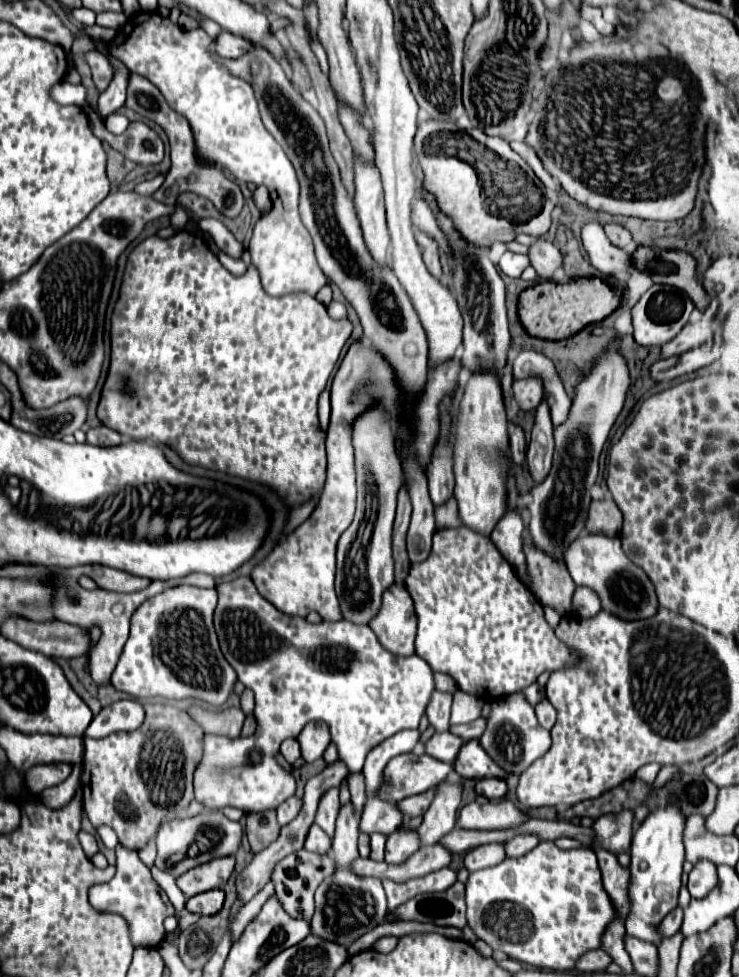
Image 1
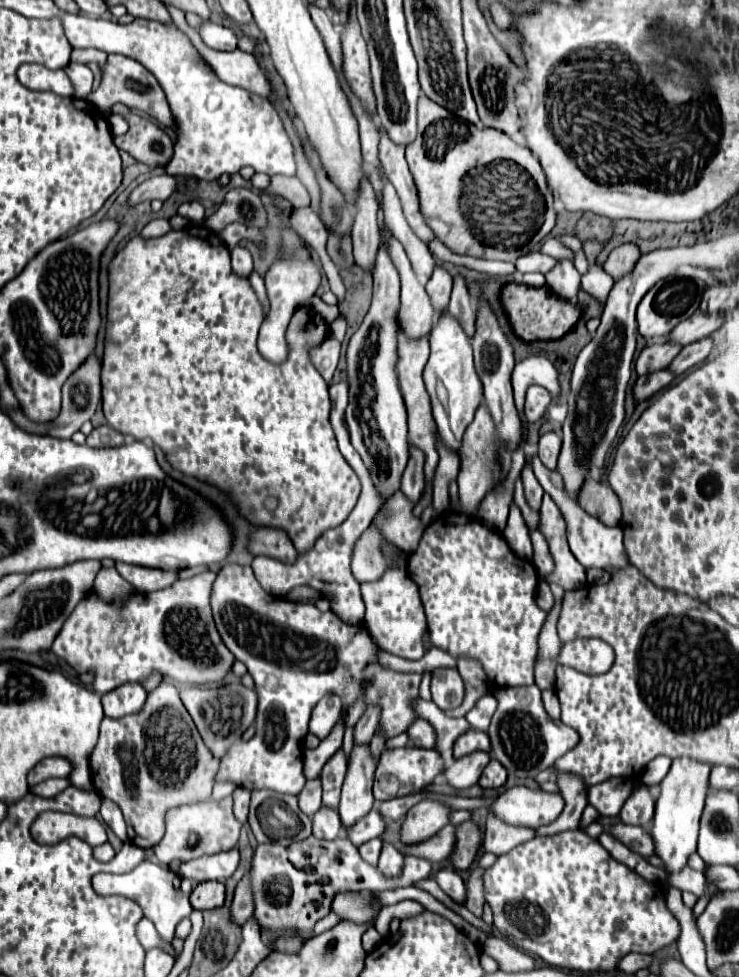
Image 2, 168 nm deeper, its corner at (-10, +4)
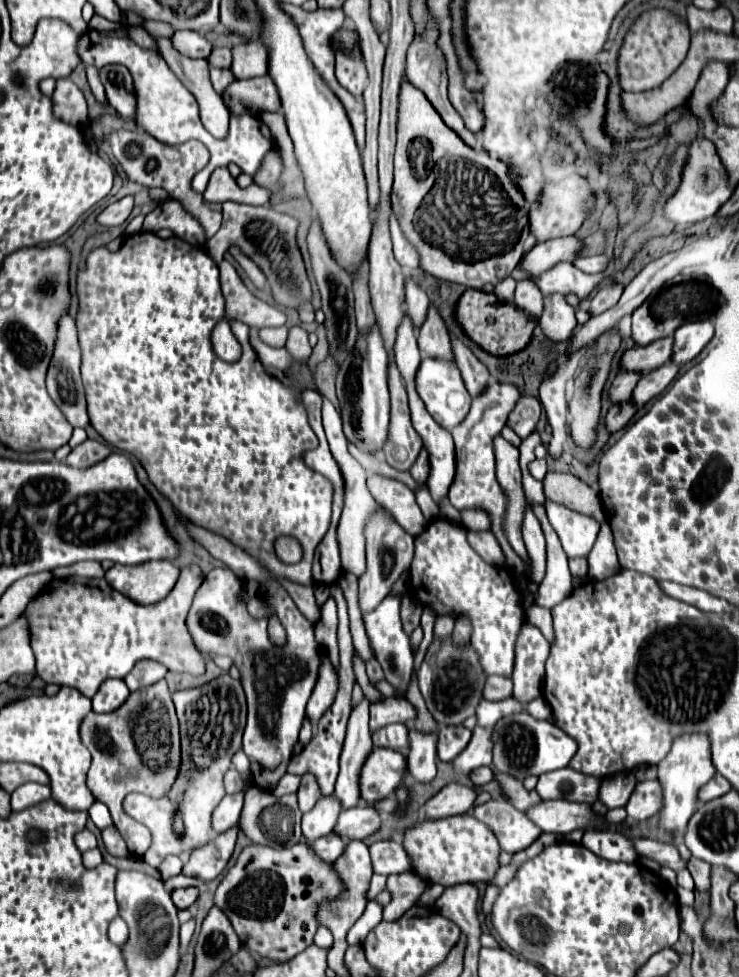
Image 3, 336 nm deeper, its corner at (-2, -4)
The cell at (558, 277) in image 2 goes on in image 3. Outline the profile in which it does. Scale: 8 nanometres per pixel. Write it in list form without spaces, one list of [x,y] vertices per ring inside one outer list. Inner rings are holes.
[[[545,296],[545,312],[539,318],[539,326],[543,334],[553,342],[565,342],[571,338],[577,320],[575,310],[565,302],[565,296]]]

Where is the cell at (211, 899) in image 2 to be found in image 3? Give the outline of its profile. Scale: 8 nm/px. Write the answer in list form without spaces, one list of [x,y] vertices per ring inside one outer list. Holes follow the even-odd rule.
[[[177,888],[171,892],[171,898],[177,908],[191,908],[197,902],[199,890],[197,888]]]

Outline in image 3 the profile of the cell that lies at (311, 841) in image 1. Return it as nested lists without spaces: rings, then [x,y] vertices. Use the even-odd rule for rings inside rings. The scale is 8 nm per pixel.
[[[331,794],[331,798],[321,798],[307,814],[303,814],[303,834],[307,836],[309,842],[327,836],[333,832],[333,826],[337,822],[337,816],[341,812],[339,798]]]

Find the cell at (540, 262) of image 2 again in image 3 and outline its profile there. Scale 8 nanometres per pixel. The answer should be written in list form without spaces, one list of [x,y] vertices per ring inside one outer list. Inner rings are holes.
[[[561,262],[555,268],[547,270],[537,278],[537,286],[543,294],[577,294],[579,300],[585,300],[595,288],[599,288],[609,274],[583,274],[569,262]]]

